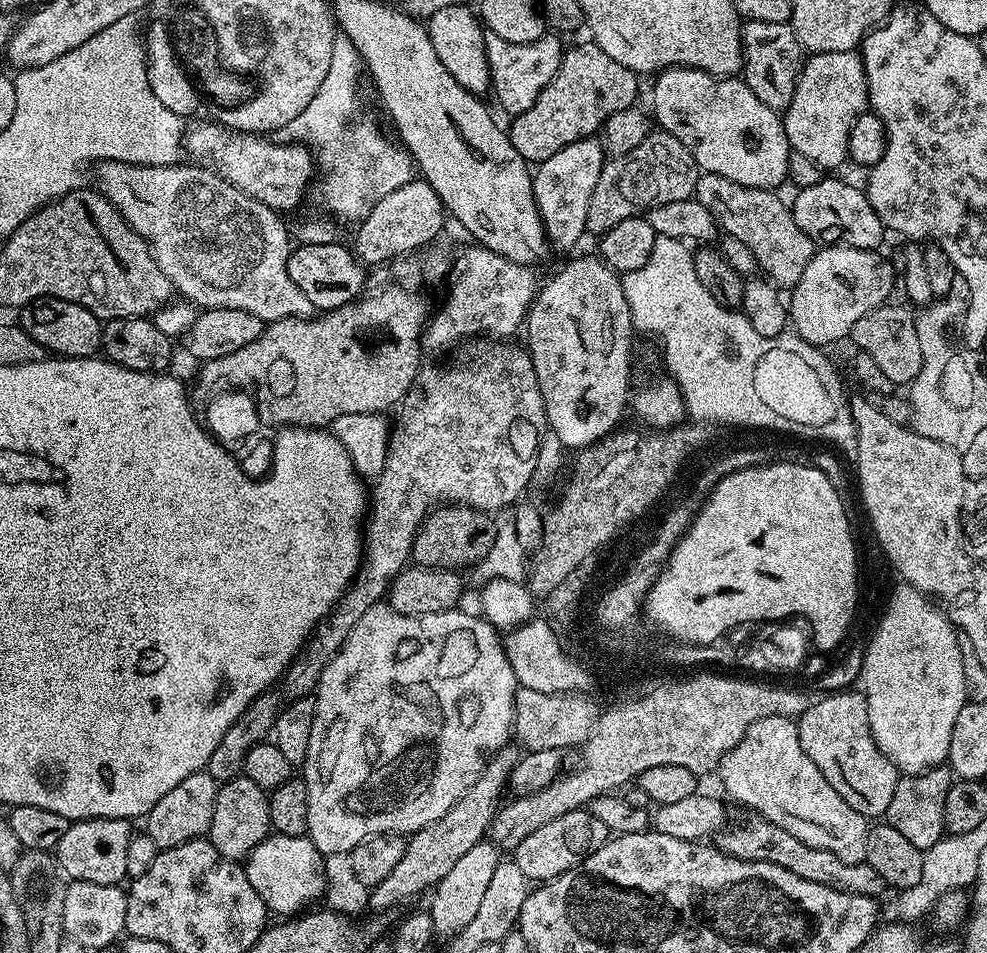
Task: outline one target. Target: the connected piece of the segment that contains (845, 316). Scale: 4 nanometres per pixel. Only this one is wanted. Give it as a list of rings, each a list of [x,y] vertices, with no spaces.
[[[844,244],[824,246],[816,251],[810,258],[806,270],[802,270],[798,282],[790,289],[790,299],[786,304],[791,327],[796,327],[793,328],[795,335],[801,336],[807,344],[832,344],[843,336],[845,339],[851,333],[854,322],[862,318],[862,314],[885,303],[891,297],[888,295],[892,292],[892,268],[879,256],[880,254],[879,251],[867,248],[847,248]]]

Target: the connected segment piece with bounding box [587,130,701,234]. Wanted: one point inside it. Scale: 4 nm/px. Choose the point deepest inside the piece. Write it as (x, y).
(659, 169)

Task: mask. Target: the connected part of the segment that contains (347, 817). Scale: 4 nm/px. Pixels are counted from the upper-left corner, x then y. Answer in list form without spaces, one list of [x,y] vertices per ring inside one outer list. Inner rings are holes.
[[[386,602],[370,606],[370,610],[366,610],[362,618],[358,618],[358,626],[350,630],[330,666],[322,670],[322,678],[314,693],[314,726],[310,730],[310,750],[302,765],[302,779],[306,786],[306,834],[325,857],[332,858],[339,852],[351,853],[358,842],[369,836],[383,836],[386,832],[411,834],[422,830],[422,826],[430,826],[430,822],[438,822],[438,818],[442,818],[442,814],[446,814],[450,806],[454,806],[454,802],[458,802],[458,798],[462,798],[462,794],[466,794],[466,790],[474,786],[485,763],[509,743],[514,732],[512,715],[518,685],[514,670],[504,653],[501,633],[479,615],[471,616],[468,612],[460,611],[407,616],[398,614]]]

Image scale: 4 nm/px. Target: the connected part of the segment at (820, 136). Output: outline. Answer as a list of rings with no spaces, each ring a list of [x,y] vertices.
[[[855,51],[809,55],[796,83],[794,98],[782,112],[788,147],[792,152],[806,154],[821,170],[836,168],[848,160],[850,126],[866,111],[869,111],[868,79],[863,59]]]

